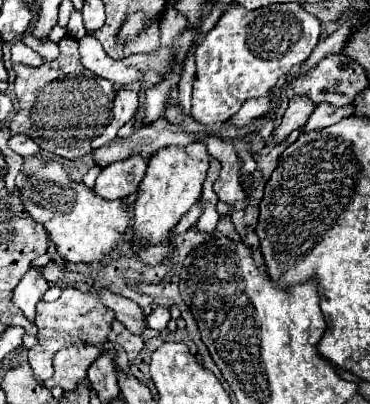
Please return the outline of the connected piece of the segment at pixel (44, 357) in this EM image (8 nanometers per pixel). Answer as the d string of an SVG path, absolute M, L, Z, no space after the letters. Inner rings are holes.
M66 287L58 301L46 303L40 301L36 305L34 325L38 327L38 345L28 349L28 363L36 375L36 379L46 381L52 377L52 355L70 345L100 345L110 335L110 323L114 321L114 313L100 303L98 295L92 291L80 291L74 287Z

